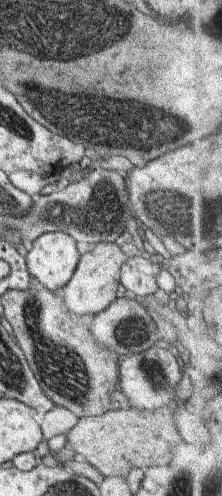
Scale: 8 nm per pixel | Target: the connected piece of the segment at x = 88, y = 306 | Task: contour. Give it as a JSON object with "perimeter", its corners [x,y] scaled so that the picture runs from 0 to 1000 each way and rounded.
{"perimeter":[[[450,488],[428,494],[432,500],[414,508],[360,514],[360,528],[351,526],[315,569],[275,585],[293,619],[342,637],[387,633],[428,637],[527,603],[532,552],[550,532],[577,524],[577,516],[550,508],[523,488]]]}

